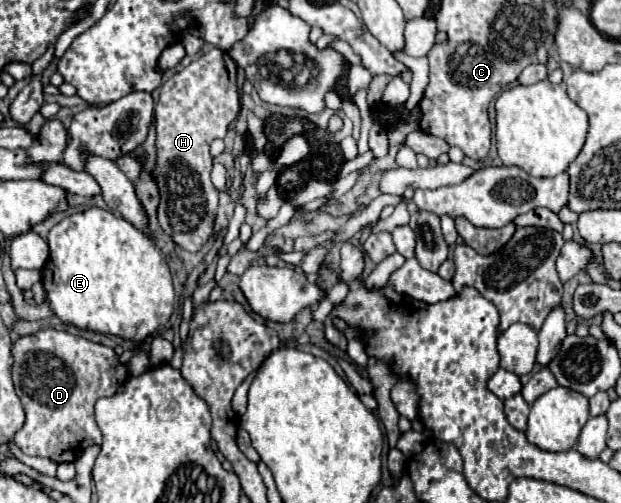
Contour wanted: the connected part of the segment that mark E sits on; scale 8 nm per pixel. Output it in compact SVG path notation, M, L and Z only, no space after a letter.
M92 207L84 213L74 213L50 229L48 247L50 257L42 267L42 285L46 289L48 305L60 321L78 329L132 339L136 347L140 347L152 331L170 319L176 295L168 263L160 247L126 219L98 207Z

